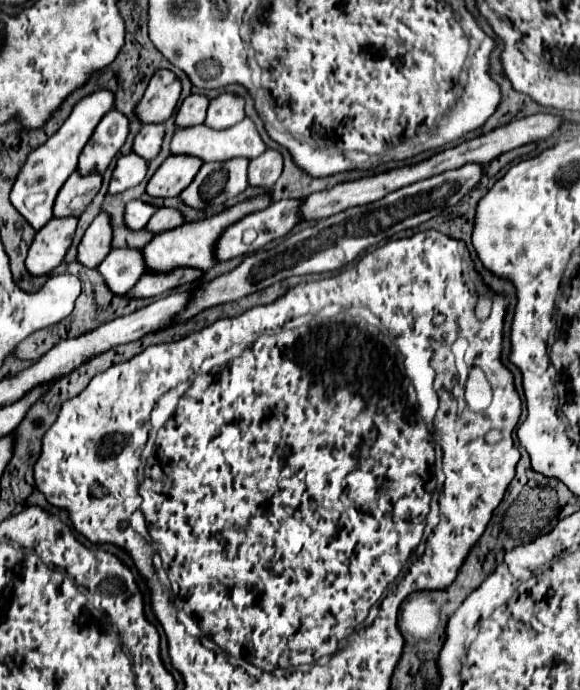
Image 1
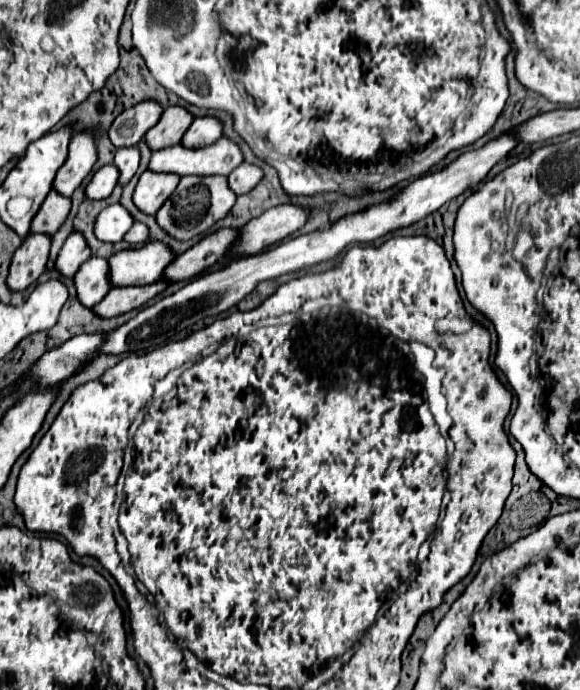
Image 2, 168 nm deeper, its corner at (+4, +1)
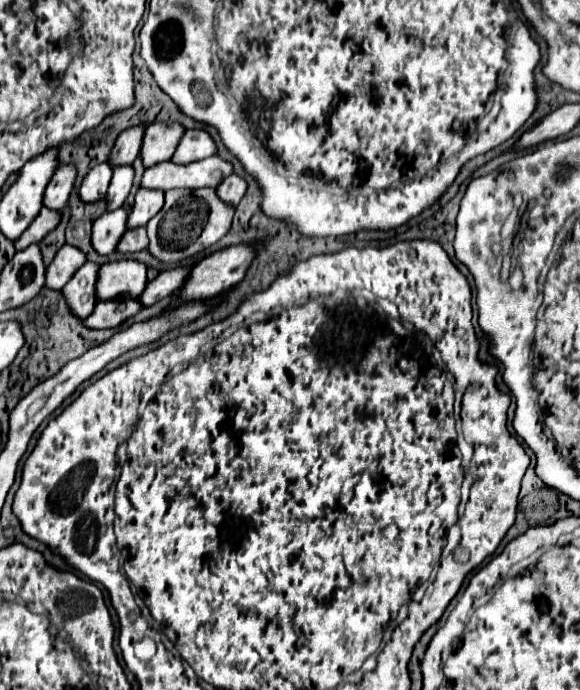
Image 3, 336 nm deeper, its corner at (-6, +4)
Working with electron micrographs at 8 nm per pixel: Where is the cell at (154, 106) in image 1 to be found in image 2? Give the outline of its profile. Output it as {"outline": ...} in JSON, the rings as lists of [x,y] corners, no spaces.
{"outline":[[[146,100],[128,110],[124,110],[108,130],[108,138],[116,148],[136,146],[144,134],[158,122],[162,116],[162,106]]]}

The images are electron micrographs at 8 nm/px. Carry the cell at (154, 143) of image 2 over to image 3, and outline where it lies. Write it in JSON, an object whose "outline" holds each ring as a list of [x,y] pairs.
{"outline":[[[164,121],[150,123],[144,135],[142,149],[140,149],[144,167],[172,159],[184,131],[186,129],[180,123],[164,123]]]}

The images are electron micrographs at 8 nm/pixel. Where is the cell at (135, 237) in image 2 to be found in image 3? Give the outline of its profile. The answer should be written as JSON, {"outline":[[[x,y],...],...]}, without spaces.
{"outline":[[[138,227],[138,229],[128,229],[120,243],[118,243],[118,251],[128,253],[128,251],[140,251],[148,247],[148,235],[146,235],[146,227]]]}

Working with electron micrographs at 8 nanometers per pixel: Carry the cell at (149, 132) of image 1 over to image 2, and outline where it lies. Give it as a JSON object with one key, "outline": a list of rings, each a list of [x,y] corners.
{"outline":[[[132,146],[132,148],[122,148],[116,152],[114,156],[114,166],[118,168],[120,176],[118,176],[118,184],[120,186],[126,186],[130,182],[130,178],[136,174],[138,170],[138,162],[140,162],[140,154],[138,154],[138,148]]]}

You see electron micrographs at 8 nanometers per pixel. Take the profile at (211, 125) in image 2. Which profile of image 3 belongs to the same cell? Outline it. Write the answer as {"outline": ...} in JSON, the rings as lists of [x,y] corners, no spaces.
{"outline":[[[188,129],[184,133],[184,139],[180,141],[172,161],[174,163],[192,163],[192,161],[200,161],[206,159],[210,155],[216,155],[216,143],[210,137],[208,131],[204,129]]]}

